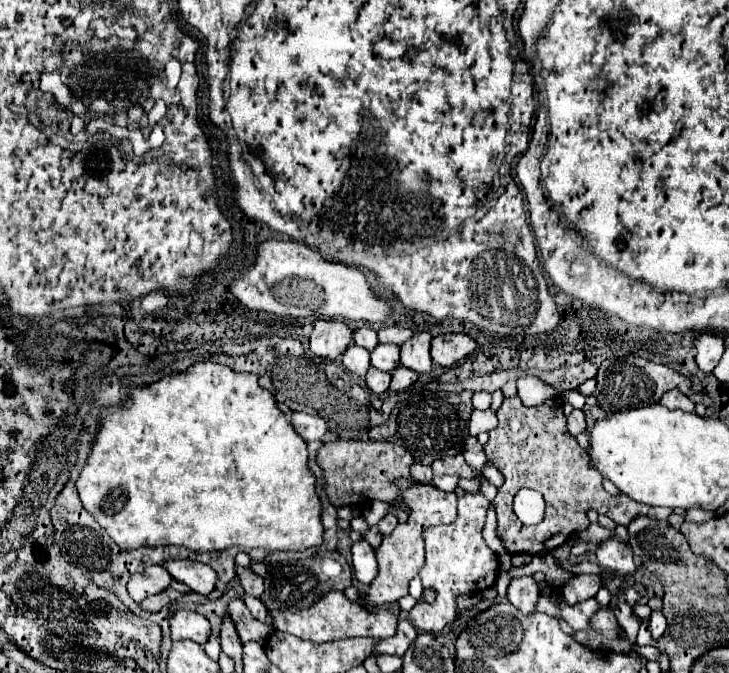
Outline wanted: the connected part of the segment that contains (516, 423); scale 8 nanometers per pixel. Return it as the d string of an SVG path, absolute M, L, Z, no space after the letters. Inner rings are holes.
M518 396L506 398L498 416L498 428L490 432L490 440L484 446L488 460L502 472L504 484L498 488L494 508L498 516L498 536L510 554L540 554L564 544L570 536L576 536L586 528L586 510L594 508L598 514L606 514L616 524L628 526L632 518L668 518L670 508L654 508L630 500L626 494L612 496L602 486L602 474L590 464L590 456L580 448L576 438L566 430L566 416L562 414L562 400L548 398L542 406L524 406ZM520 488L538 490L546 500L544 520L536 526L524 526L512 510L512 500Z

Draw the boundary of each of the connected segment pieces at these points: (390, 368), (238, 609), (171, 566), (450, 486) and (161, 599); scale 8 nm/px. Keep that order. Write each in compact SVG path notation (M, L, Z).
M378 344L370 356L372 356L372 366L382 370L382 372L394 372L394 368L398 368L398 352L400 346L396 344Z
M232 598L230 606L228 606L228 614L234 620L234 626L238 630L238 636L242 638L242 642L266 642L266 638L270 636L270 628L268 624L258 622L246 608L246 604L240 598Z
M168 560L164 566L174 576L174 580L184 582L198 594L210 594L216 588L218 574L208 564L194 560Z
M433 476L431 485L433 487L440 488L440 490L444 490L444 492L454 492L457 487L458 480L459 478L456 476Z
M162 592L162 594L156 594L156 596L150 596L150 598L146 598L140 606L146 610L146 612L160 612L164 606L168 606L170 604L170 598L166 596L166 592Z

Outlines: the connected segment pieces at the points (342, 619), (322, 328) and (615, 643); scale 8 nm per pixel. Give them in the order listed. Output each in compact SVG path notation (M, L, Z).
M328 592L322 600L312 604L306 610L300 612L270 612L274 618L274 628L280 632L294 634L302 640L310 642L332 642L338 640L338 636L374 636L374 638L386 638L386 634L396 634L396 616L390 614L388 610L378 610L376 614L368 612L366 608L350 602L344 592Z
M318 320L310 334L310 350L326 360L338 360L352 342L352 330L338 320Z
M610 608L598 610L590 620L590 628L586 628L586 632L574 632L572 638L574 642L598 652L630 654L634 650L624 628L618 624L618 620L614 620L614 612Z

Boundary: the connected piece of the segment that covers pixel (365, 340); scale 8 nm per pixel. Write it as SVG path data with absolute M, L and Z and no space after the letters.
M364 326L364 328L358 328L358 330L354 332L354 342L356 342L358 346L366 348L366 350L372 350L372 348L378 344L378 334L376 334L376 330Z

